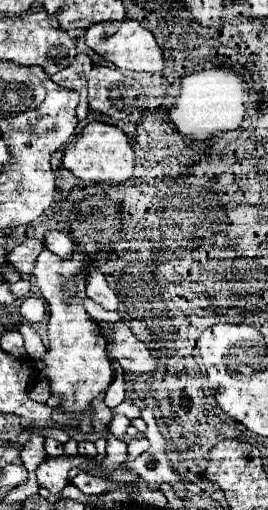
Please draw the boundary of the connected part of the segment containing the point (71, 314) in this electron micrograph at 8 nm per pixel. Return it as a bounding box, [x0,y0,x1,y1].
[32,248,113,411]

